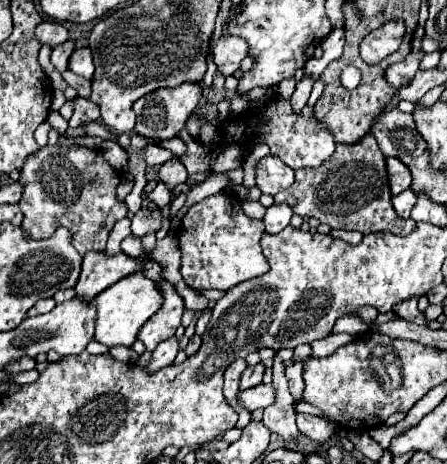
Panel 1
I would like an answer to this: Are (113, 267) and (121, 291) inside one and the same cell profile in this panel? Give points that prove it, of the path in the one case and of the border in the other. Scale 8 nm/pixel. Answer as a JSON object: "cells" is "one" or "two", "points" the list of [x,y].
{"cells":"two","points":[[92,303],[93,298],[97,294],[101,294],[101,292],[112,287],[119,280],[125,279],[125,276],[142,271]]}

